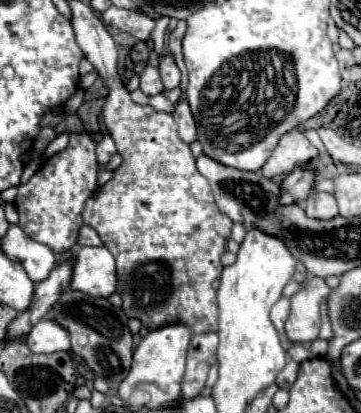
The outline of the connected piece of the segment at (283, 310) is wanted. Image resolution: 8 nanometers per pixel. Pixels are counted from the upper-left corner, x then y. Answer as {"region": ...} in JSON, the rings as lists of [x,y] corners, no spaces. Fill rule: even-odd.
{"region":[[[280,297],[278,303],[272,307],[272,323],[280,333],[284,331],[284,321],[288,319],[288,315],[290,315],[290,299]]]}

